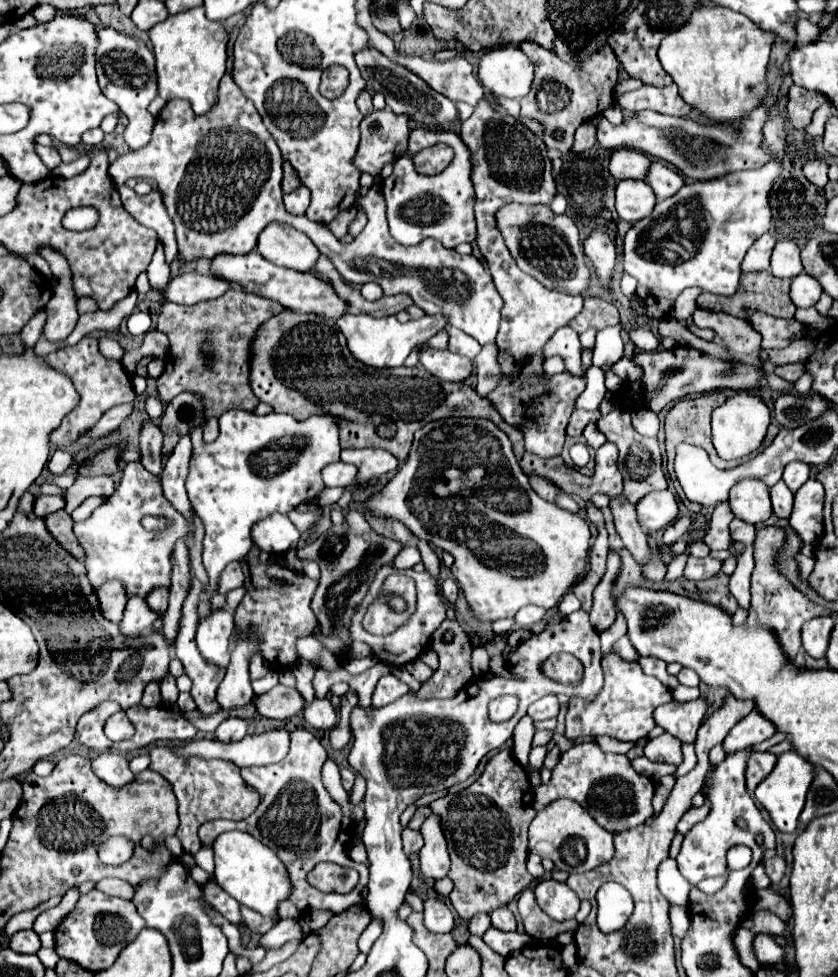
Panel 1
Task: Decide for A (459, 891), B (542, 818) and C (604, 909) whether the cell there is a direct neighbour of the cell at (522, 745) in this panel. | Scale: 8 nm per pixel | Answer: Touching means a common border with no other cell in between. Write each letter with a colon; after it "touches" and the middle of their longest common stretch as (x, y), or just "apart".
A: touches (516, 758)
B: apart
C: apart

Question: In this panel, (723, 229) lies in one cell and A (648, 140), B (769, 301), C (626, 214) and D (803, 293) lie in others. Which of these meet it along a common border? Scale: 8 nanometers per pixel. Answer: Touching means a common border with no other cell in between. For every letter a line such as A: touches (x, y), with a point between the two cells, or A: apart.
A: touches (744, 169)
B: touches (725, 295)
C: touches (648, 214)
D: apart

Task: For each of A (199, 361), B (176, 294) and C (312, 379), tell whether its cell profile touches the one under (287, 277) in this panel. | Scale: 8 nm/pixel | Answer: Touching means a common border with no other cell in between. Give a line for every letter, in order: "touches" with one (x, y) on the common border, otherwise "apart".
A: touches (260, 295)
B: touches (221, 279)
C: touches (309, 312)

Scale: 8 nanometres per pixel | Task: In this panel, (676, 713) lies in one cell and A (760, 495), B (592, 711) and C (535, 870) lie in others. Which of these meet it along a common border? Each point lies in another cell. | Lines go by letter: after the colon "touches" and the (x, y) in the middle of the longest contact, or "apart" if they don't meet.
A: apart
B: touches (656, 708)
C: apart

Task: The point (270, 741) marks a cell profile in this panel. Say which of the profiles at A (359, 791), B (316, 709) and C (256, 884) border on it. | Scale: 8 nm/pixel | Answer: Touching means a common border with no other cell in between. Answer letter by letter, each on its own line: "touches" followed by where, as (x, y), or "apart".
A: apart
B: apart
C: apart

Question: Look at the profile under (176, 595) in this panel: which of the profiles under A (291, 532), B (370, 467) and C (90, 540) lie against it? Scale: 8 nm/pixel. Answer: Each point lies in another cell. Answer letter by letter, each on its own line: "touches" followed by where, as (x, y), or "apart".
A: apart
B: apart
C: touches (170, 561)

